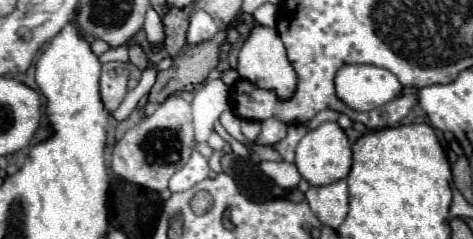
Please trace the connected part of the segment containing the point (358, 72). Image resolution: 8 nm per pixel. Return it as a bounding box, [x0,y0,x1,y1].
[335,64,401,112]

